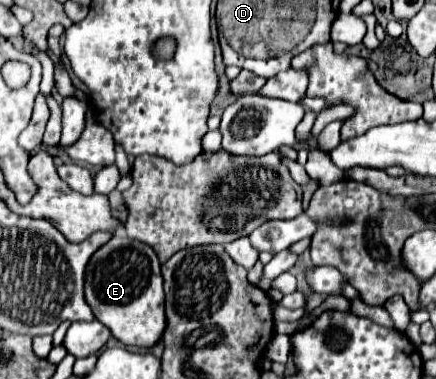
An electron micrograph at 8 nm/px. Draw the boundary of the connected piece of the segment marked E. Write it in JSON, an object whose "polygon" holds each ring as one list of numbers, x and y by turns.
{"polygon":[[115,233,97,249,85,269,85,301,97,321,101,321,115,339,133,347,153,347,165,325,161,265,151,247,127,235]]}

